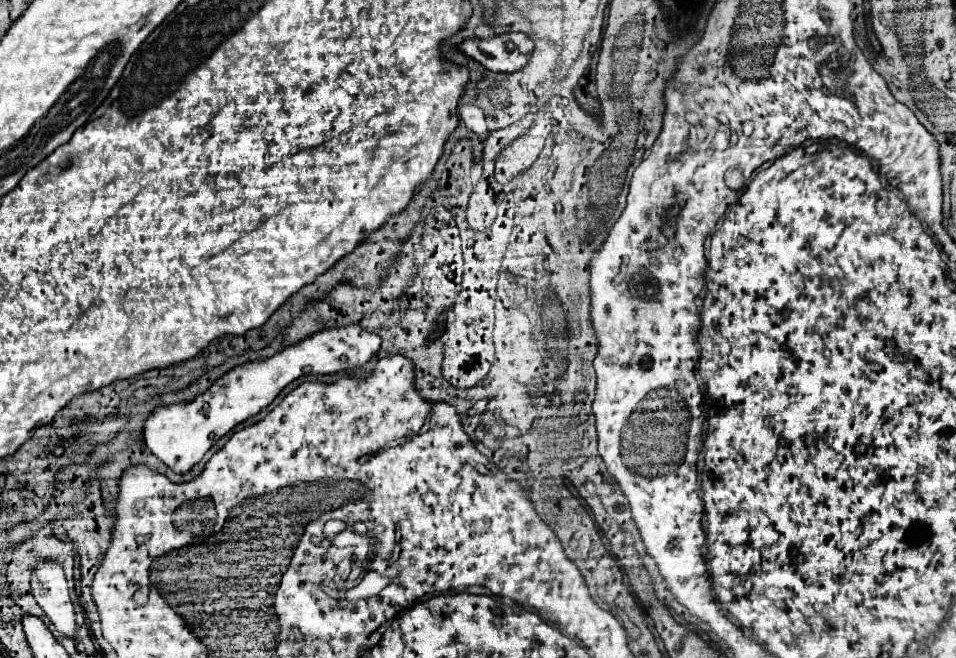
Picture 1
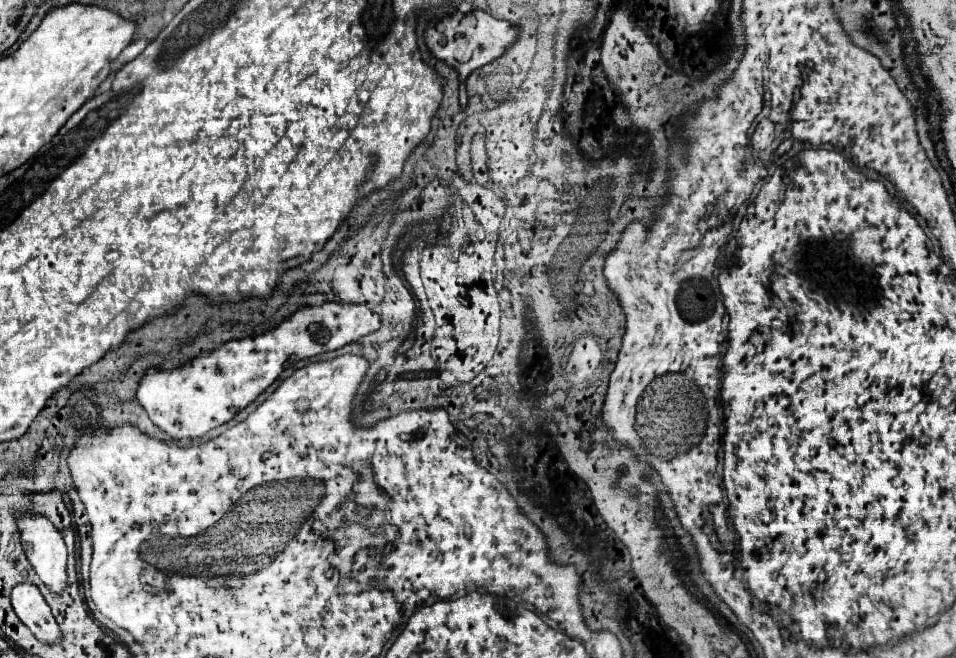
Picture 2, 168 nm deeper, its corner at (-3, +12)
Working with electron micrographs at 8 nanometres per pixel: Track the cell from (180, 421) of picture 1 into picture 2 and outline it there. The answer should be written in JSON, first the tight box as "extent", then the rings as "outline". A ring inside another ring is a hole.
{"extent":[137,302,379,440],"outline":[[[323,302],[319,306],[303,306],[263,334],[243,340],[229,340],[211,352],[205,350],[193,356],[179,368],[147,368],[139,380],[137,398],[153,424],[157,424],[165,434],[175,440],[197,438],[229,422],[233,414],[241,412],[249,402],[253,402],[267,386],[275,382],[289,358],[299,362],[315,354],[343,348],[345,344],[379,330],[379,326],[379,316],[361,304]]]}

